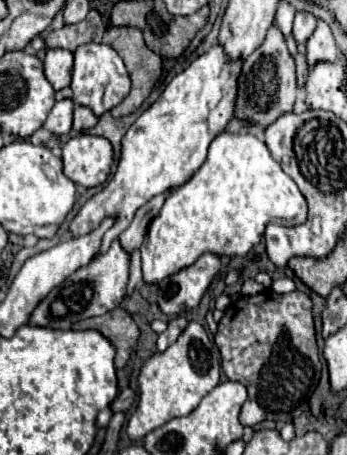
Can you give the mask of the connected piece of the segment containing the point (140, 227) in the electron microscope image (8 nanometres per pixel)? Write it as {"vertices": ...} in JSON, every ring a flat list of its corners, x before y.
{"vertices":[[172,190,160,194,160,196,152,198,148,204,144,204,144,206,136,212,132,224,120,234,118,240,120,240,120,246,126,250,126,254,132,254,134,250,138,250,138,248,142,246,142,242,144,242,144,238,146,238,146,230,148,230,150,220,160,212,160,208,162,208,162,204,164,204,164,198,166,198,170,192,172,192]]}

